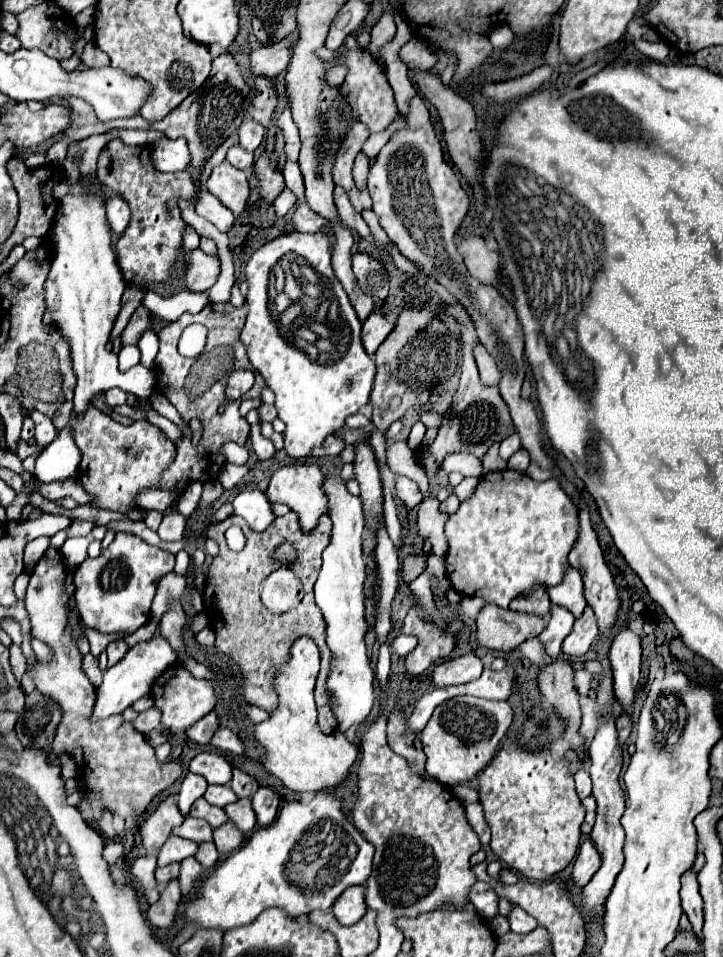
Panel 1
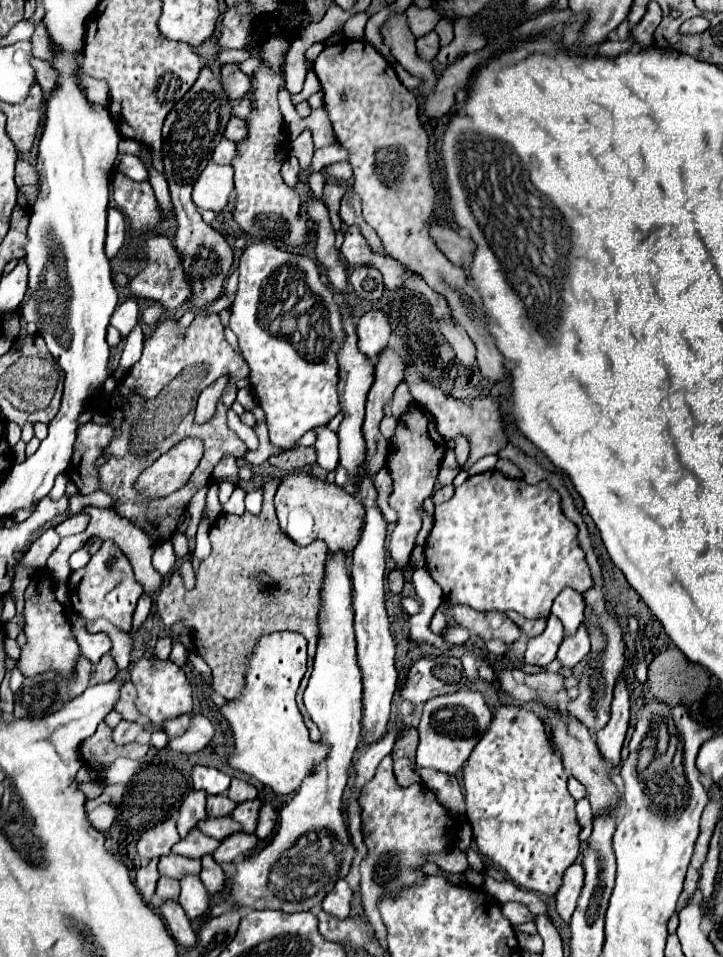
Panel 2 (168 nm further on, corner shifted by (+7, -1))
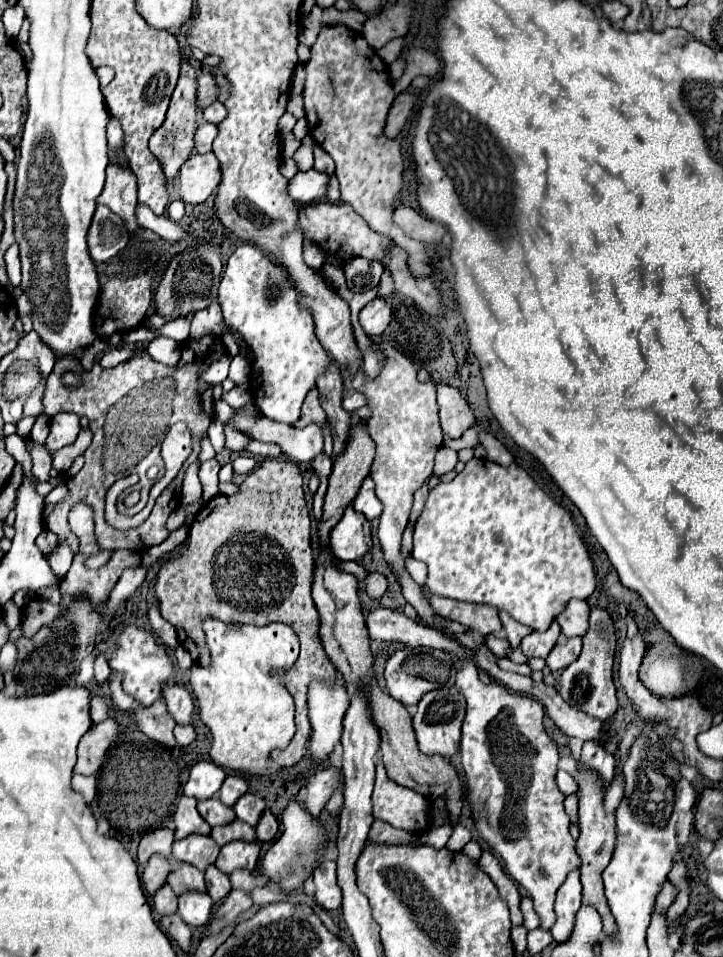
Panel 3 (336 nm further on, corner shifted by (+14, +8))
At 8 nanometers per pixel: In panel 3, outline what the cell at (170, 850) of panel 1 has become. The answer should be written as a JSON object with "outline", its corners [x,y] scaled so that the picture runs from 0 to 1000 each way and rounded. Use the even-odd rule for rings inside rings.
{"outline":[[[234,896],[237,902],[237,912],[231,916],[231,923],[239,927],[239,931],[245,935],[250,935],[253,931],[284,931],[284,921],[281,921],[281,910],[275,910],[272,906],[253,902],[253,900],[242,900],[239,896]]]}

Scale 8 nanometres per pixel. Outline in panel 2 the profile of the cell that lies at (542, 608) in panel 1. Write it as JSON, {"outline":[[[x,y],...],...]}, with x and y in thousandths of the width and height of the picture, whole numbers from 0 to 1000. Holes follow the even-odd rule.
{"outline":[[[700,639],[700,644],[703,644],[730,667],[744,665],[744,662],[752,658],[752,654],[755,654],[755,648],[752,648],[752,646],[747,646],[747,648],[728,648],[725,644],[711,642],[711,639]]]}

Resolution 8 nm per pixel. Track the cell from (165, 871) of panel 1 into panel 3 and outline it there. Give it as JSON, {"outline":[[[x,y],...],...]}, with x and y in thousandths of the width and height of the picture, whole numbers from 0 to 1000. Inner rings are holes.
{"outline":[[[228,923],[212,937],[212,948],[220,956],[234,956],[245,952],[245,935],[239,933],[239,929],[234,927],[234,923]]]}

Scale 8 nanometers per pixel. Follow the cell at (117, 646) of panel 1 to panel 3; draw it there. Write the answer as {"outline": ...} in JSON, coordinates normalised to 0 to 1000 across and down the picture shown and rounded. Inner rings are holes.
{"outline":[[[137,684],[137,687],[131,689],[131,712],[134,712],[134,714],[151,712],[151,703],[154,703],[154,699],[151,699],[151,695],[148,695],[148,689],[145,689],[142,684]]]}

